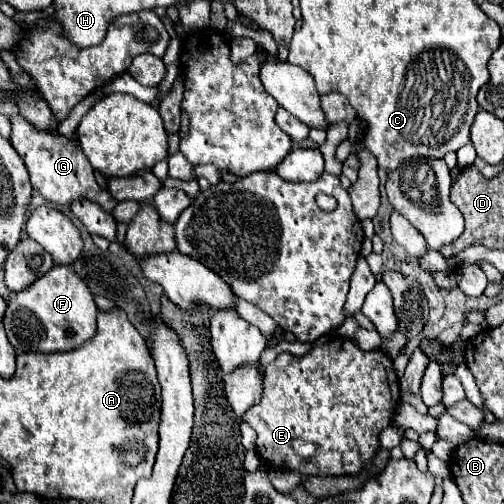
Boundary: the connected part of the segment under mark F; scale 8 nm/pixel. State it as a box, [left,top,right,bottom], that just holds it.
[4,265,96,351]

